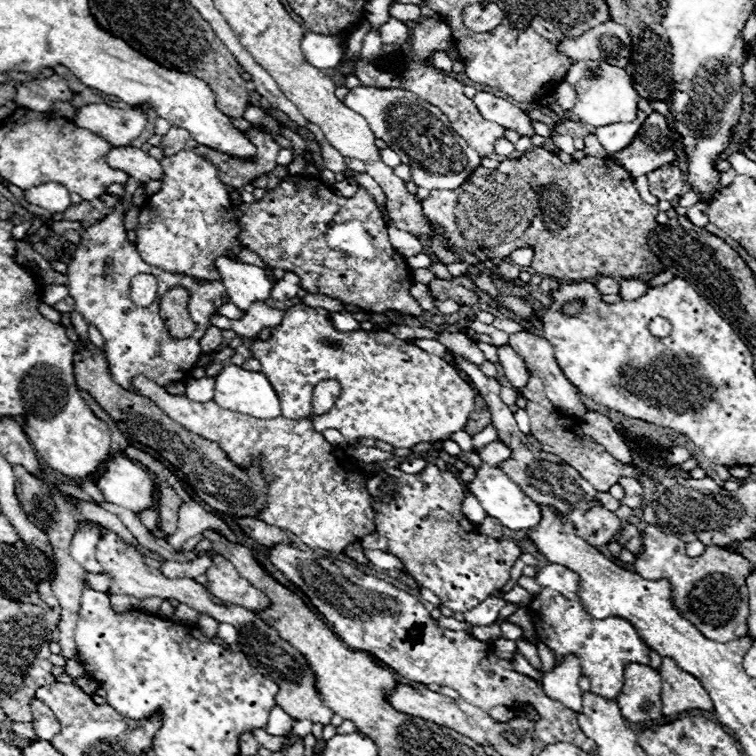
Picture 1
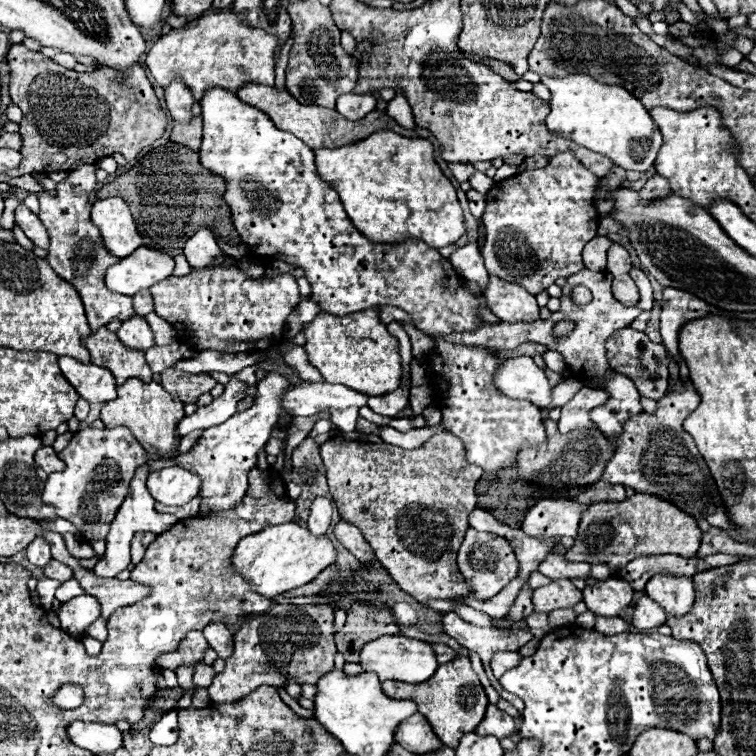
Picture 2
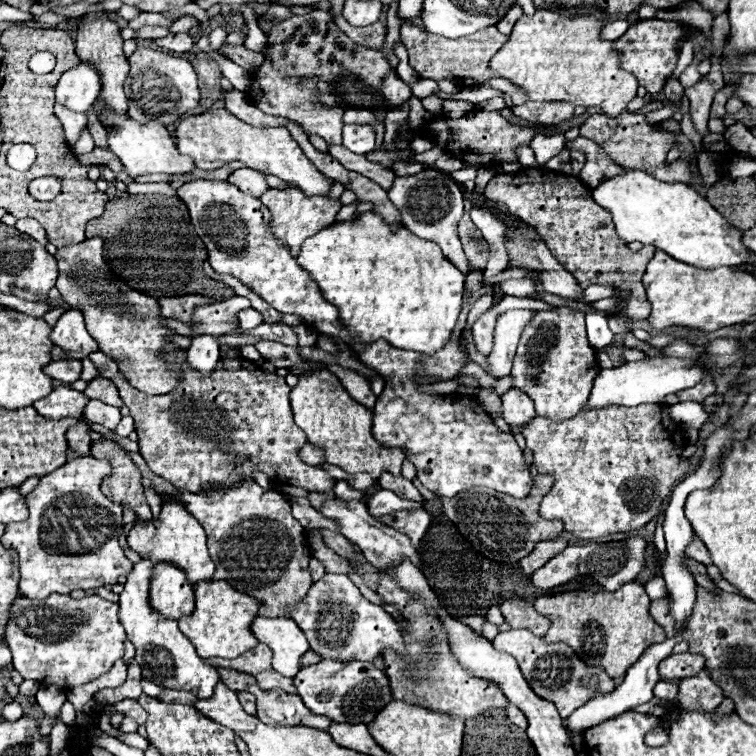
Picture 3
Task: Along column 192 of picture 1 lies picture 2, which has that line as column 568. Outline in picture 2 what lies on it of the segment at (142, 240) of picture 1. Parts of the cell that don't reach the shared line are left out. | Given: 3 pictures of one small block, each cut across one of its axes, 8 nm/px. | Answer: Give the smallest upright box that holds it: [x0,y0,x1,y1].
[482,152,598,294]

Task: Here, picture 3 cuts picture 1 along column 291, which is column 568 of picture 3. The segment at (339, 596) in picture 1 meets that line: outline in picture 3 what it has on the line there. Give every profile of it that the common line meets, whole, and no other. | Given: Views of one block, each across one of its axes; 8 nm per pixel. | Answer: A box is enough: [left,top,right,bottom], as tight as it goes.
[532,536,648,592]

